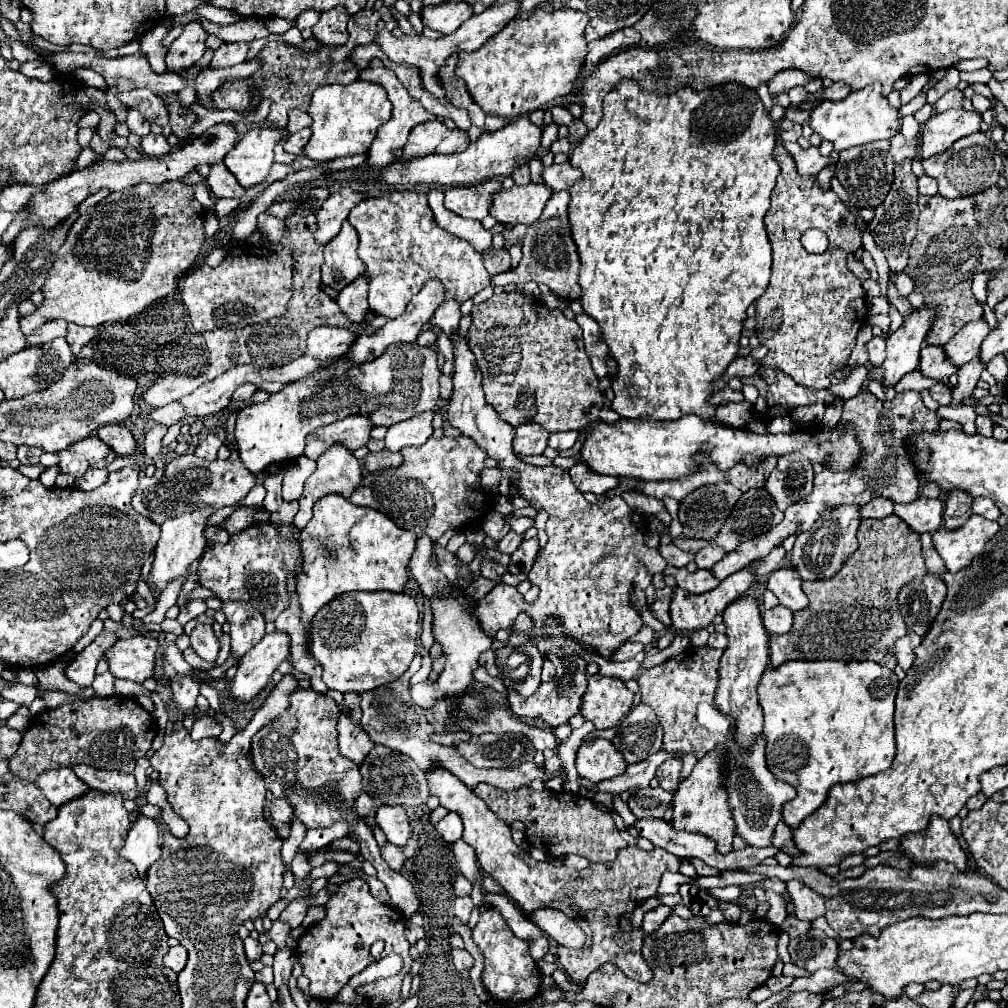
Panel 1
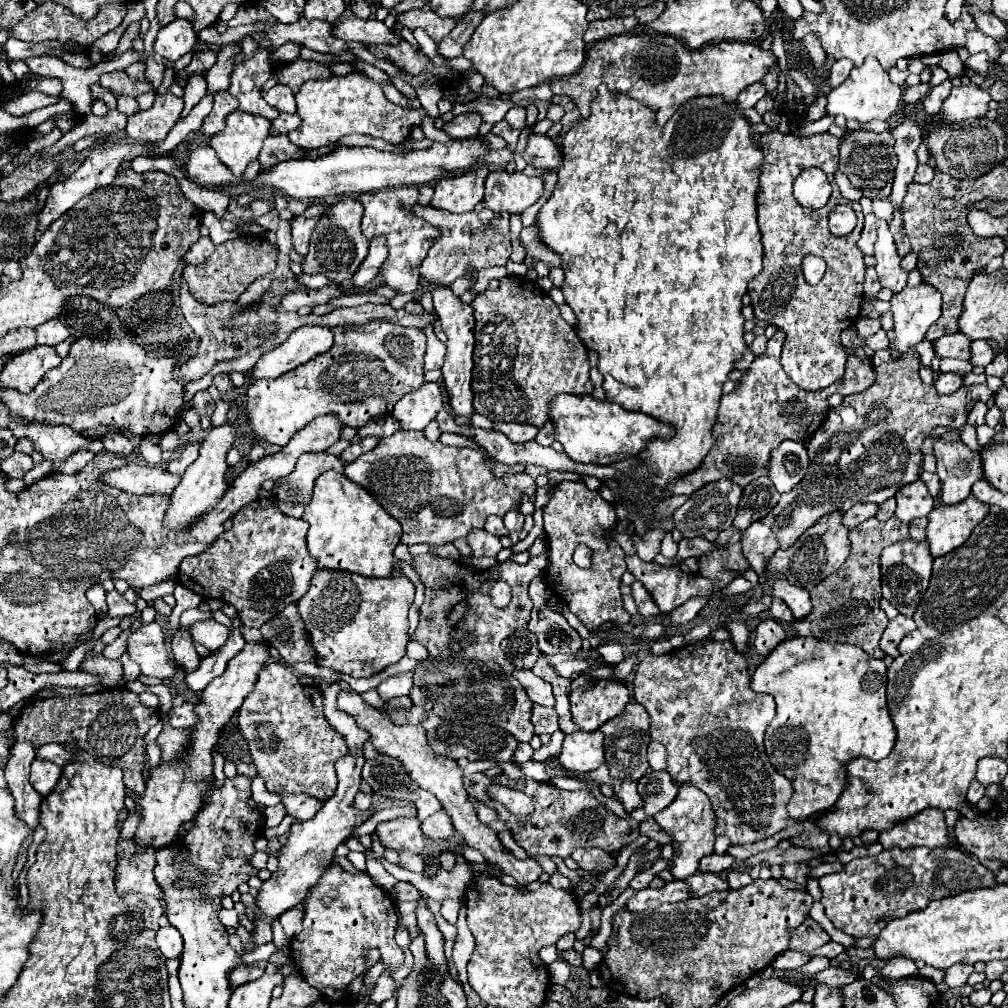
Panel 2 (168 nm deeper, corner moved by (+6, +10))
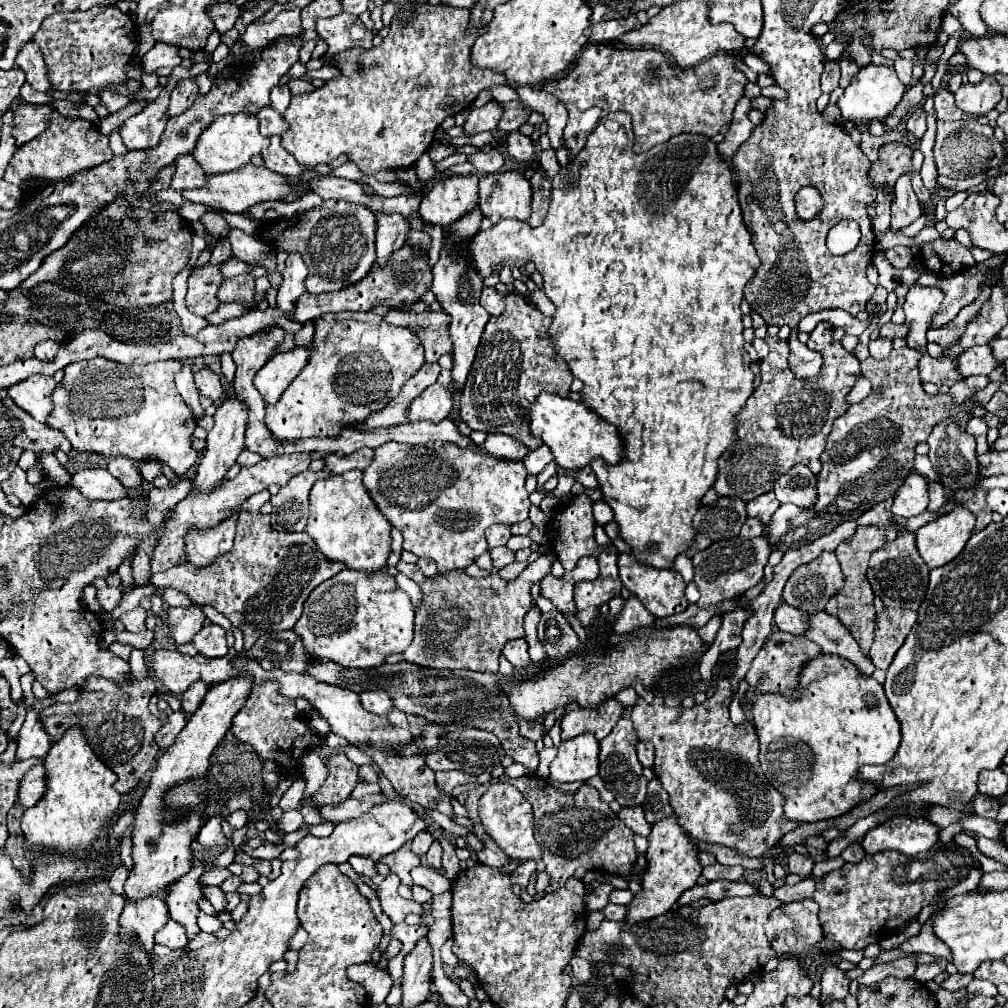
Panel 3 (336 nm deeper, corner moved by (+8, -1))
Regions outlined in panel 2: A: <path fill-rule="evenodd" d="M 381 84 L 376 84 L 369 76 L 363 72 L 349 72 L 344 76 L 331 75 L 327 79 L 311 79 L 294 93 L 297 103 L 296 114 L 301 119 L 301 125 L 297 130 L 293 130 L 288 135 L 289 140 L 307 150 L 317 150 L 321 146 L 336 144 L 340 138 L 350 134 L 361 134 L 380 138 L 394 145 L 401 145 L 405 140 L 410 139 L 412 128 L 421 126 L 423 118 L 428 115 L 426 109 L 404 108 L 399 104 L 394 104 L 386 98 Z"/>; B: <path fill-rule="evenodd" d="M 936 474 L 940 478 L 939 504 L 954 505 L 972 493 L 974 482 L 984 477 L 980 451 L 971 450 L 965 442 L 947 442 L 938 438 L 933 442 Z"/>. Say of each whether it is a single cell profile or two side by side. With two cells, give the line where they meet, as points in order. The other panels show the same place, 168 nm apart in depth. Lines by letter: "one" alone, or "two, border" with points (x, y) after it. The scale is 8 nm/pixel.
A: one
B: one

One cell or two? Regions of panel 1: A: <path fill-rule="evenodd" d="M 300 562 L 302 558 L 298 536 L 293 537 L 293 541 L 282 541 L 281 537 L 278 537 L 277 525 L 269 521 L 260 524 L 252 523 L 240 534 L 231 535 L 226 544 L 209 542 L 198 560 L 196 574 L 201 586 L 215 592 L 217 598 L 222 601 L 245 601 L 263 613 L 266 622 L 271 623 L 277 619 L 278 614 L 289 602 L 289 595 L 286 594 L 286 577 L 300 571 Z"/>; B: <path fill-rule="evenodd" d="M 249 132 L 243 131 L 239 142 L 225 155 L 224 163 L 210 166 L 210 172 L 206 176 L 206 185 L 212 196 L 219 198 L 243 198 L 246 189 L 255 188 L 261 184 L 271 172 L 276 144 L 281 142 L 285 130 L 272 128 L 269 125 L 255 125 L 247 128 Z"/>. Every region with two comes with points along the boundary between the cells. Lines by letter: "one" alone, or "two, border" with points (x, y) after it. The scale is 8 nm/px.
A: one
B: two, border (224, 163), (224, 166), (238, 183), (246, 188)

